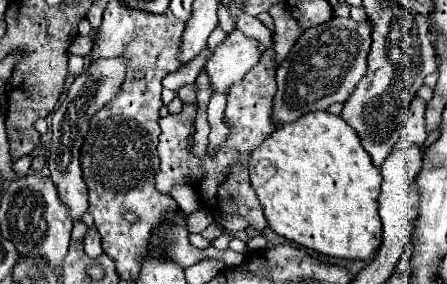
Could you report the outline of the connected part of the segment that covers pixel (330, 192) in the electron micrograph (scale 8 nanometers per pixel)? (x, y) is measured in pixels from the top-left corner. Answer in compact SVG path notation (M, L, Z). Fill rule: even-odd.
M308 112L292 124L282 124L250 154L250 182L264 208L268 226L286 240L318 254L346 260L368 260L382 244L382 222L378 216L380 168L372 164L360 138L342 116Z

